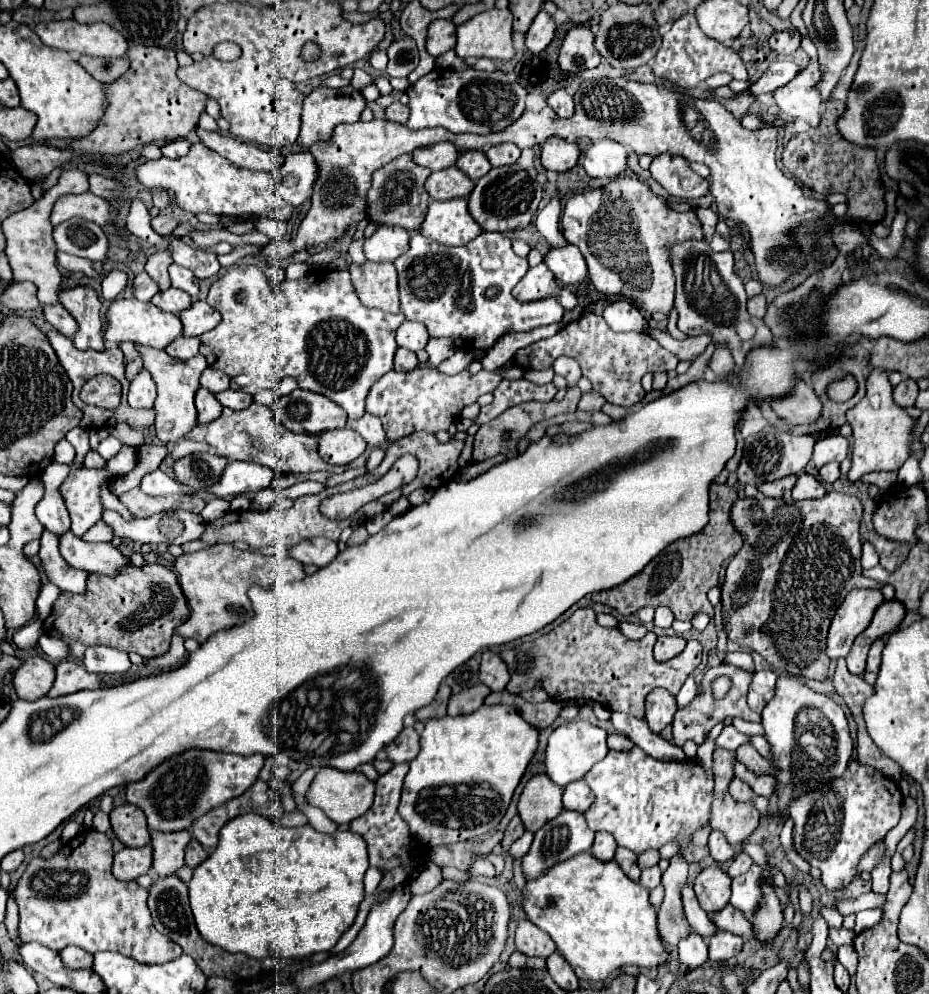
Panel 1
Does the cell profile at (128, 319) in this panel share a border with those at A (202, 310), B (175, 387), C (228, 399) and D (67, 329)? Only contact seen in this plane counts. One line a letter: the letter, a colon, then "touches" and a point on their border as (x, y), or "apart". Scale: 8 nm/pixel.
A: touches (181, 324)
B: touches (150, 346)
C: apart
D: apart

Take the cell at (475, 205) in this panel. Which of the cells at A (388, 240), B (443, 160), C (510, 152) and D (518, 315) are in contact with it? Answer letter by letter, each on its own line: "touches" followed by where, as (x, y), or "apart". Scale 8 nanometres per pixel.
A: apart
B: apart
C: touches (504, 165)
D: touches (497, 231)

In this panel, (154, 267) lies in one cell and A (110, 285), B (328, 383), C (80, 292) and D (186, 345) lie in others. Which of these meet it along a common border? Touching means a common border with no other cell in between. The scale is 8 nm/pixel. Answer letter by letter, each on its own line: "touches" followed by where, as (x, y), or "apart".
A: apart
B: apart
C: apart
D: apart

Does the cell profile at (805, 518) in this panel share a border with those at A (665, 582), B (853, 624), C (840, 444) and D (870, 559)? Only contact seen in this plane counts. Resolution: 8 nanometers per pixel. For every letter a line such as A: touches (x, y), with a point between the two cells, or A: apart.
A: touches (735, 527)
B: touches (835, 613)
C: apart
D: touches (860, 554)

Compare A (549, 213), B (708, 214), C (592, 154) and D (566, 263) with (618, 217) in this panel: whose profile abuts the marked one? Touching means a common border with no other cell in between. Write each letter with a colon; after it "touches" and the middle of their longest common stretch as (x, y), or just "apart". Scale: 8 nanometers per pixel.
A: touches (563, 236)
B: touches (700, 222)
C: touches (619, 176)
D: touches (583, 258)

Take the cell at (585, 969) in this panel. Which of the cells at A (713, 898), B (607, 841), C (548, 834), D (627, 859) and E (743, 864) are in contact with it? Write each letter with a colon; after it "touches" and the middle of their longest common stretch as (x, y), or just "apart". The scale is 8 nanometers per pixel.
A: apart
B: touches (598, 859)
C: touches (557, 864)
D: touches (624, 871)
E: apart

